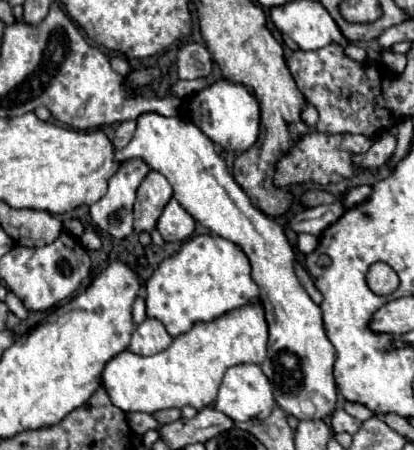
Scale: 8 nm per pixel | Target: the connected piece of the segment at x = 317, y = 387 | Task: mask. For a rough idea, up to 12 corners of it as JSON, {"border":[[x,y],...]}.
{"border":[[143,113],[143,157],[241,245],[269,325],[261,369],[299,421],[337,405],[335,349],[283,227],[253,207],[199,127]]}

